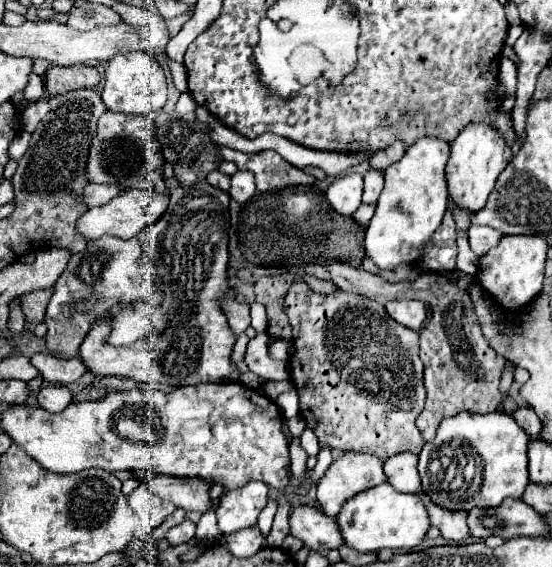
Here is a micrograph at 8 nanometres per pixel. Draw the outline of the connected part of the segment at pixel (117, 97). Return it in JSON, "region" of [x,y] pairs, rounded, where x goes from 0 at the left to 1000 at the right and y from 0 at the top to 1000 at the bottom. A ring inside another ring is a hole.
{"region":[[[266,90],[216,93],[190,115],[190,150],[183,175],[197,196],[216,199],[284,199],[303,178],[303,143],[292,111],[281,108]]]}

